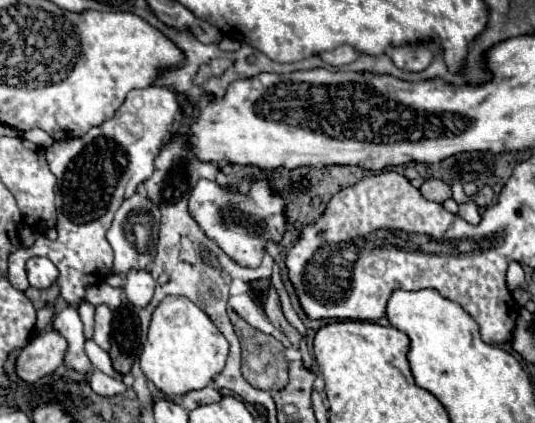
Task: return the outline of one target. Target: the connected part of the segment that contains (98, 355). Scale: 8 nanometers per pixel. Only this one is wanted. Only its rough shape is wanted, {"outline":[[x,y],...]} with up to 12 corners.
{"outline":[[95,341],[85,343],[85,353],[93,367],[109,377],[121,379],[113,369],[109,353]]}

